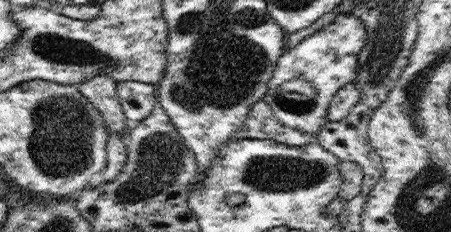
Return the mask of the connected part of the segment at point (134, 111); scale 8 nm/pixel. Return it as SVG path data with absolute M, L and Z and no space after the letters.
M122 81L117 83L117 94L123 112L132 125L148 117L158 102L154 85L148 83Z

